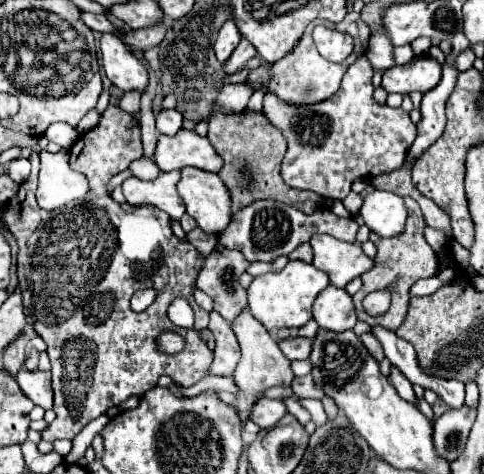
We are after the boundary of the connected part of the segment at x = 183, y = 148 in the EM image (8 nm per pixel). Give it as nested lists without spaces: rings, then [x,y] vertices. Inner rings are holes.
[[[181,129],[173,137],[159,135],[153,159],[165,173],[183,167],[197,167],[201,171],[219,173],[223,167],[223,159],[213,151],[209,139],[199,137],[195,131],[189,129]]]

